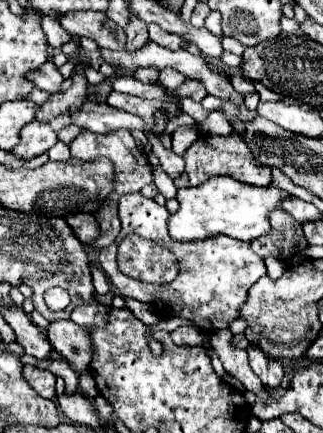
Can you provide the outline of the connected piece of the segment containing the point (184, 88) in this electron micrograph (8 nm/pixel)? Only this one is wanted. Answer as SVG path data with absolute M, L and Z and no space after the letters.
M186 79L178 89L174 89L174 91L170 91L170 89L166 89L166 93L168 95L172 95L172 97L176 97L176 99L182 99L182 97L190 97L190 99L194 99L194 101L202 101L208 93L206 93L206 89L200 85L200 83L194 83L192 79Z

